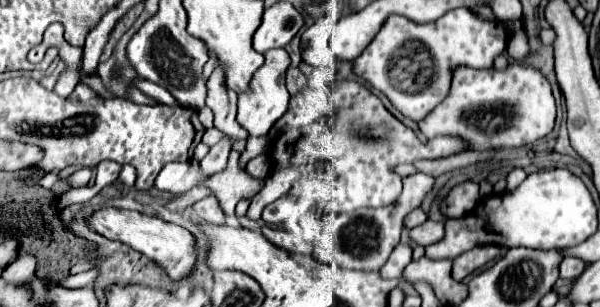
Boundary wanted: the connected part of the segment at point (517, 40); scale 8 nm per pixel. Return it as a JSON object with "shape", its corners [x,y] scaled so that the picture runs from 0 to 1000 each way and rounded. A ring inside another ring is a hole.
{"shape":[[[855,114],[855,127],[845,147],[845,179],[852,179],[852,192],[875,192],[875,179],[882,173],[882,147],[878,147],[878,121],[875,114]]]}

